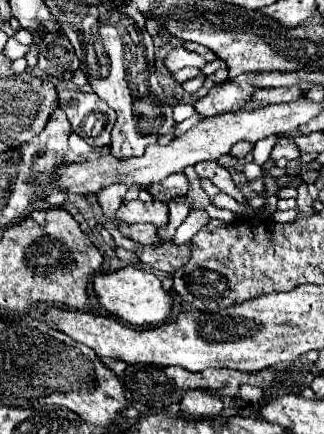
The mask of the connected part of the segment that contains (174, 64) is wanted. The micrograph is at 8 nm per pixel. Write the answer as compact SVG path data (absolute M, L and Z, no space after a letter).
M180 47L180 49L172 49L168 55L166 55L166 67L174 73L174 71L178 71L178 69L184 69L184 67L204 67L208 61L202 57L202 55L198 55L198 53L194 53L194 51L188 51L188 49L184 49L184 47Z

